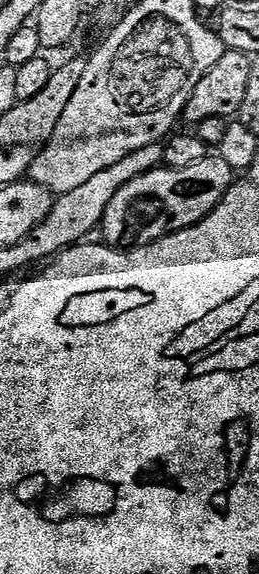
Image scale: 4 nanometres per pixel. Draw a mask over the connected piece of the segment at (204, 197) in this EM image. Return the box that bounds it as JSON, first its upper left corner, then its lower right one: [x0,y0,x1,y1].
[101,156,236,251]

